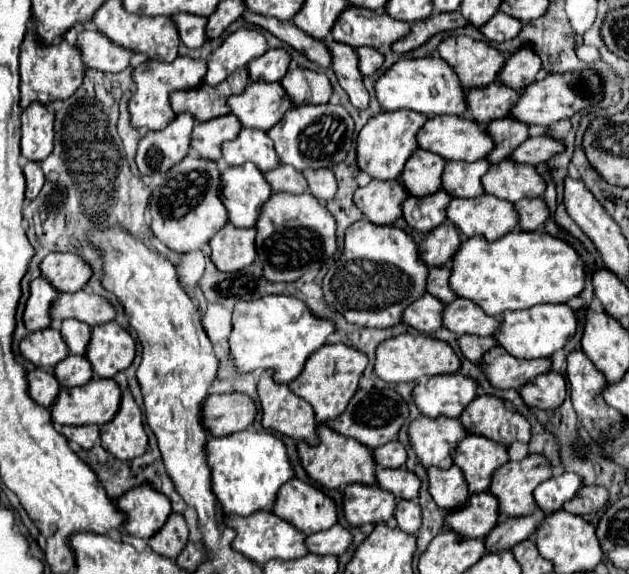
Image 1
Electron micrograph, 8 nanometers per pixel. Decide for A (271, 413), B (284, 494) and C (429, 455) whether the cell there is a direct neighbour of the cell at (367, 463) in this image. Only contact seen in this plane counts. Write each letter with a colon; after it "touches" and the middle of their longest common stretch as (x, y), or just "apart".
A: touches (317, 436)
B: touches (317, 485)
C: apart

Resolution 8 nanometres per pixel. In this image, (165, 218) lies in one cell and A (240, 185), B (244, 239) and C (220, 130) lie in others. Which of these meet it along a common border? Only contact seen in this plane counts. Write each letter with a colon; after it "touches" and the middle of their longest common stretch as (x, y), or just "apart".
A: touches (220, 198)
B: touches (216, 232)
C: touches (205, 158)

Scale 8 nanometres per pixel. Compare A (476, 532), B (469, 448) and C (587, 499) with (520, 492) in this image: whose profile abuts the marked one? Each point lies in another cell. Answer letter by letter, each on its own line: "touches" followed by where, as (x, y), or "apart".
A: touches (497, 501)
B: touches (493, 473)
C: apart

